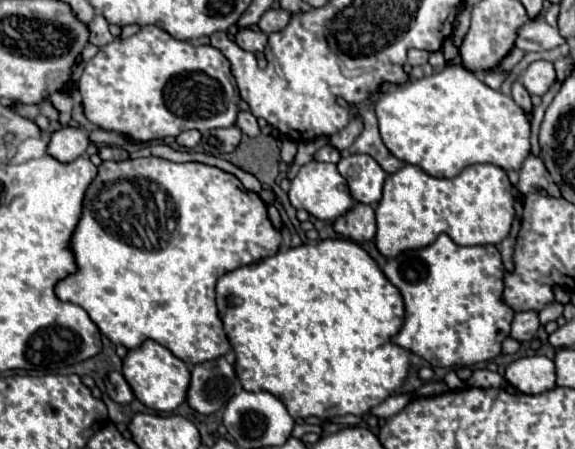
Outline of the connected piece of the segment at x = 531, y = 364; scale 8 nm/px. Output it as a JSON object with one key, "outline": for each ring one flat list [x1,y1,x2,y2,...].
{"outline":[[534,354,518,358,506,366,506,380,522,394,542,394,556,388,554,362,546,356]]}

